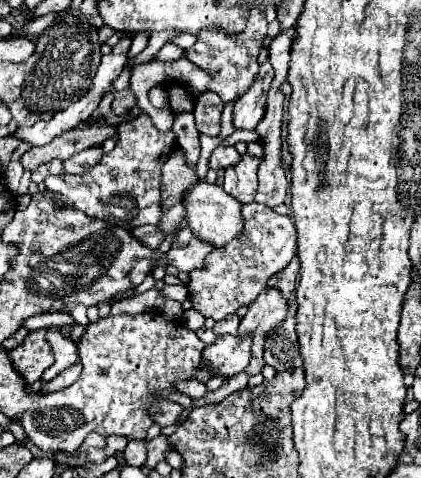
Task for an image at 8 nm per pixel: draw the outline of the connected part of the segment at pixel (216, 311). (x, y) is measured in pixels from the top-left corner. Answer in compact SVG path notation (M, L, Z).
M251 202L243 204L245 228L243 236L235 240L235 244L227 244L227 248L215 248L211 252L211 260L207 260L207 268L201 272L191 272L191 280L187 284L193 300L193 308L201 312L205 318L221 320L227 314L237 312L239 306L249 306L267 280L283 270L291 258L297 254L297 232L295 224L271 210L269 206Z

